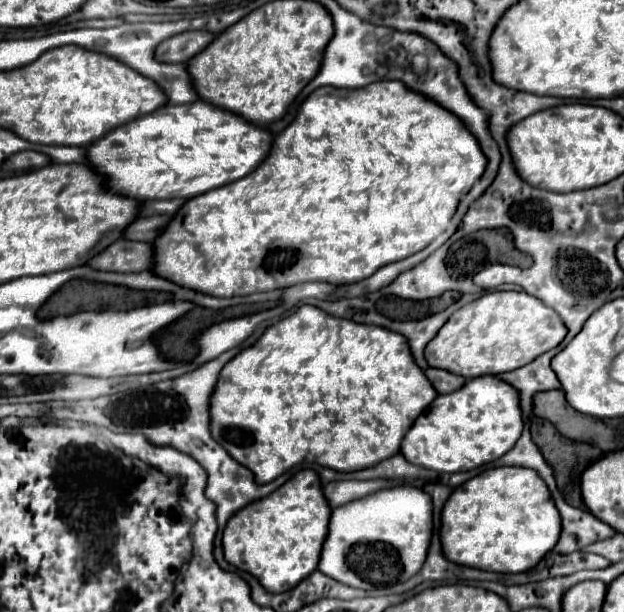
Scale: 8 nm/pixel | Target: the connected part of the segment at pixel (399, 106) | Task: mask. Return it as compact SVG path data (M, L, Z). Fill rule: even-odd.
M381 81L371 83L369 87L361 89L335 89L335 87L321 87L315 89L297 111L297 117L273 139L273 147L269 155L261 161L261 165L245 175L245 179L237 179L237 183L227 183L225 187L217 187L213 191L201 193L191 197L183 203L183 207L173 215L167 223L163 233L157 235L153 241L153 257L155 263L151 267L153 273L159 277L173 281L181 287L213 295L213 297L237 297L237 295L253 295L261 291L285 289L297 283L307 281L325 281L331 285L345 285L357 283L361 279L371 277L379 267L405 259L423 247L427 247L441 231L445 231L453 211L457 209L459 199L473 187L473 183L485 171L485 155L481 155L481 147L477 147L477 139L449 115L443 107L429 103L429 99L421 99L421 95L413 95L395 81Z

